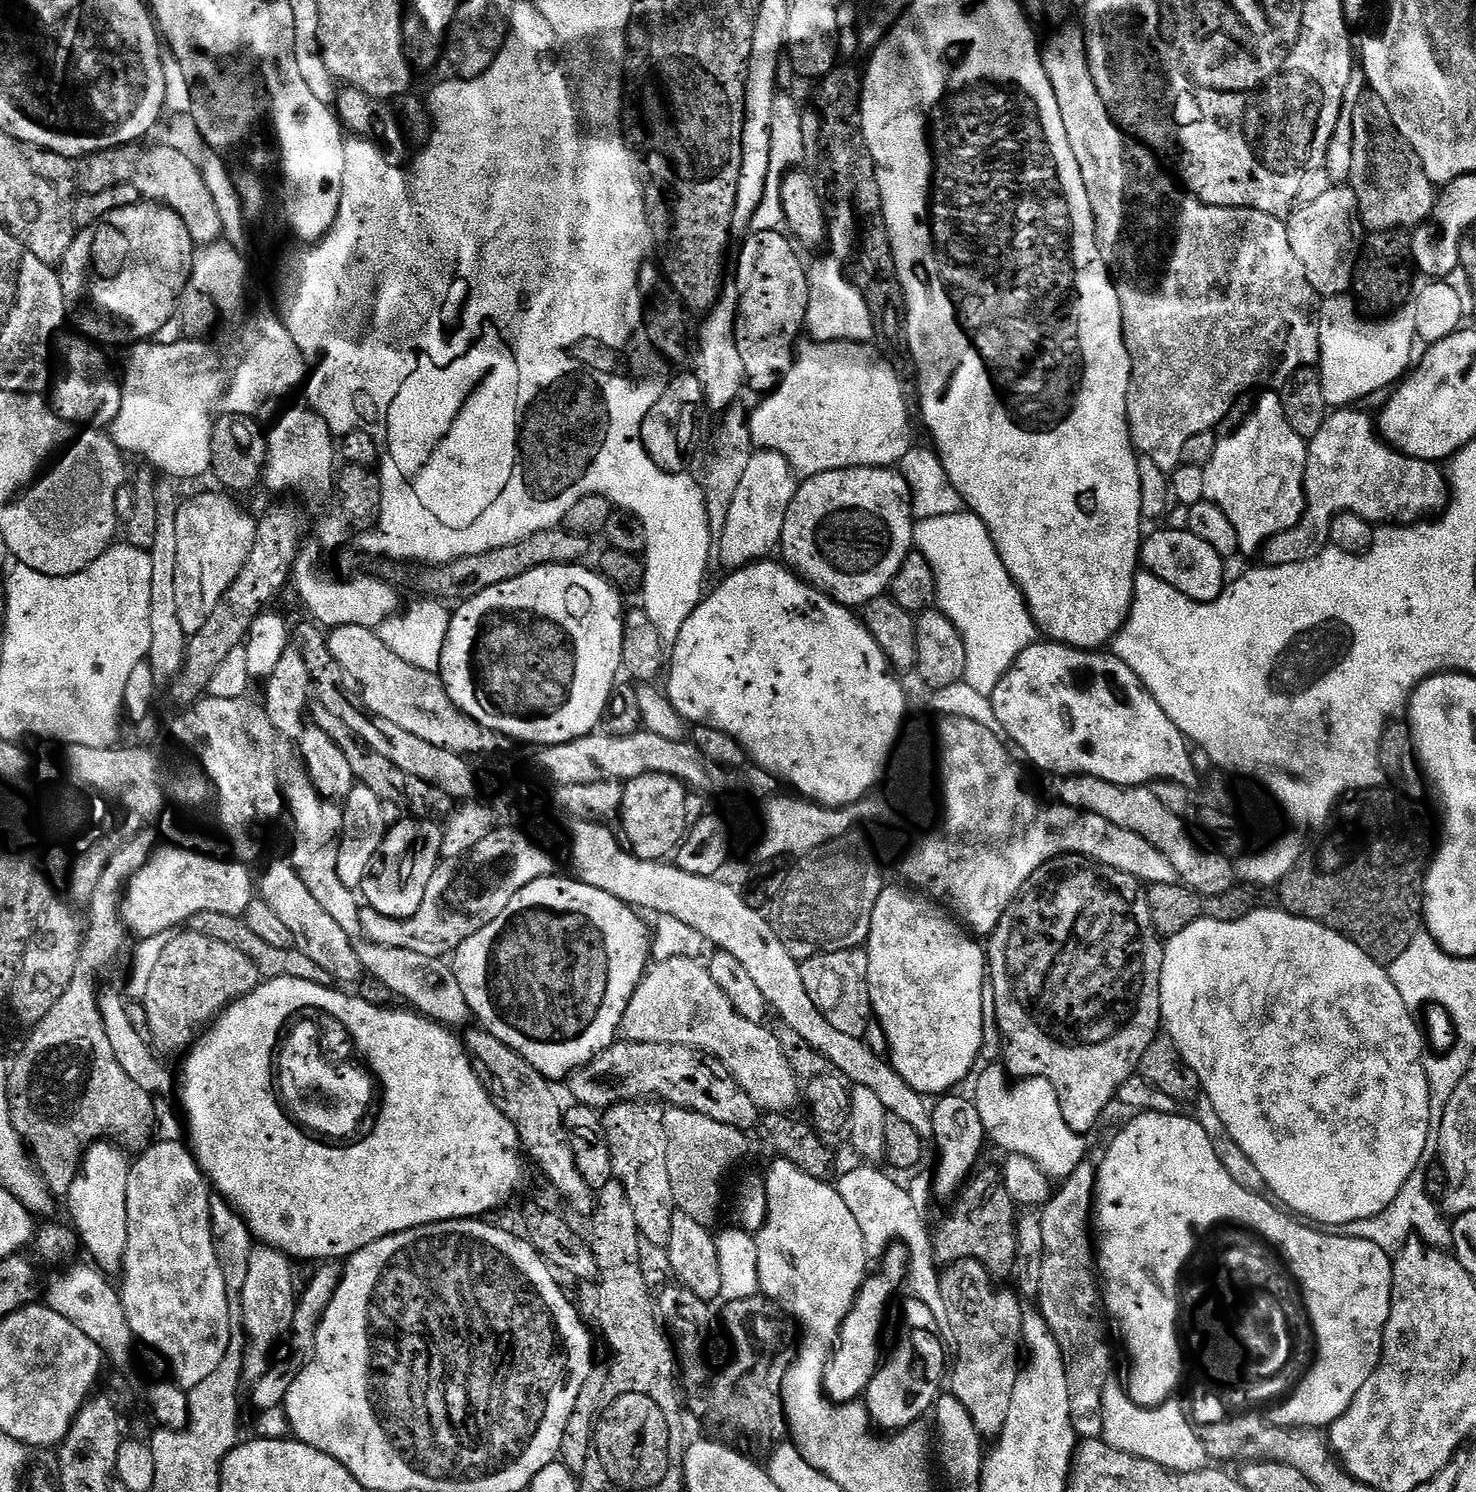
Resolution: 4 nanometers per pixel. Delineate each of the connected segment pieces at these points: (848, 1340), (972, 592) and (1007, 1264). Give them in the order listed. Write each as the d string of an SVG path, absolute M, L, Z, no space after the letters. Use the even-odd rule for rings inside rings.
M896 1242L883 1253L884 1261L880 1264L880 1272L873 1271L864 1281L860 1292L856 1295L854 1306L850 1314L842 1322L840 1338L824 1369L824 1394L829 1400L835 1400L838 1404L851 1404L859 1401L868 1391L868 1384L876 1376L876 1370L882 1363L880 1356L880 1331L884 1328L884 1315L888 1312L888 1303L892 1295L899 1290L900 1284L905 1283L908 1274L908 1252L903 1244Z
M971 510L926 518L916 526L914 548L934 570L939 611L950 618L964 639L966 670L963 681L979 694L991 697L1008 668L1031 644L1037 643L1038 629L1028 603L992 545L988 527Z
M999 1171L984 1172L978 1176L959 1193L960 1201L953 1206L952 1213L941 1222L940 1229L935 1229L932 1249L937 1261L944 1266L957 1264L959 1260L977 1260L992 1273L993 1277L1001 1278L1000 1276L1008 1276L1011 1272L1013 1275L1018 1268L1017 1205L1007 1192L998 1190L1002 1184Z

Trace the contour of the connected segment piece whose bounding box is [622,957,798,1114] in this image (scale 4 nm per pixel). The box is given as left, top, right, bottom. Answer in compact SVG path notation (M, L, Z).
M676 957L653 963L626 1006L623 1035L633 1044L677 1044L710 1054L730 1070L757 1109L768 1114L791 1113L796 1096L798 1100L798 1084L796 1088L796 1072L779 1038L763 1023L747 1021L738 1014L730 998L714 984L707 967L699 962Z

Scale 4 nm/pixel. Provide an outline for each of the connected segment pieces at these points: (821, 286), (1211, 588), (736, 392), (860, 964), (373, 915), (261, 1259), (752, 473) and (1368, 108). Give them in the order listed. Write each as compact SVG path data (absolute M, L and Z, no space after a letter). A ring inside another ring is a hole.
M835 258L816 260L807 269L808 274L808 309L806 310L806 332L813 341L831 344L833 340L849 342L868 342L877 335L876 322L872 311L856 285L846 275L846 268Z
M1187 530L1181 532L1156 532L1152 537L1143 541L1140 550L1143 567L1159 580L1166 581L1174 590L1184 596L1196 600L1200 604L1208 604L1223 594L1226 587L1224 580L1225 557L1221 556L1210 542L1202 542Z
M725 283L720 300L712 311L703 317L700 324L700 353L696 356L694 375L702 382L704 403L707 411L723 414L728 407L741 399L740 387L745 387L742 354L738 354L736 341L736 314L740 310L740 295L735 283Z
M863 947L811 956L800 964L800 973L806 994L810 994L810 1002L814 1002L822 1018L826 1018L834 1030L851 1036L867 1037L874 1013L868 993L868 953Z
M427 895L416 914L410 918L393 919L364 906L360 909L360 920L363 937L372 941L370 943L375 947L412 950L416 954L440 959L455 953L466 938L470 938L482 928L480 924L468 924L468 914L465 911L459 912L456 916L448 916L448 909L440 907L439 904L432 904Z
M255 1245L250 1256L250 1266L247 1268L246 1283L239 1295L240 1308L238 1304L238 1314L242 1316L242 1324L246 1332L247 1340L243 1349L243 1381L248 1384L257 1382L269 1369L268 1356L272 1343L278 1336L278 1328L289 1329L292 1324L292 1317L297 1305L296 1292L294 1294L294 1278L292 1276L293 1265L289 1257L284 1253L268 1245Z
M755 451L734 494L724 535L716 546L716 556L724 569L735 571L757 560L767 559L783 541L785 518L797 489L796 476L786 458L776 451Z
M1375 94L1369 97L1369 100L1357 99L1351 105L1354 144L1349 178L1350 187L1358 198L1363 227L1372 232L1415 229L1431 216L1436 206L1437 189L1420 164L1416 151L1394 126L1386 102Z

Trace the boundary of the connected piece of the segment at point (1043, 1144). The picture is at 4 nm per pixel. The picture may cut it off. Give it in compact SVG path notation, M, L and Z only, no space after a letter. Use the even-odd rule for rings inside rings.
M1000 1066L988 1068L980 1076L978 1107L985 1137L991 1143L993 1140L998 1147L1005 1148L1005 1153L1030 1158L1053 1181L1063 1182L1067 1180L1068 1176L1074 1174L1076 1167L1086 1158L1086 1152L1084 1152L1085 1137L1079 1132L1072 1132L1070 1126L1066 1126L1064 1111L1054 1086L1050 1086L1050 1082L1041 1076L1021 1079L1019 1082L1013 1083L1016 1084L1013 1088L1007 1088L1008 1083L1010 1083L1009 1077L1006 1075L1005 1069Z

